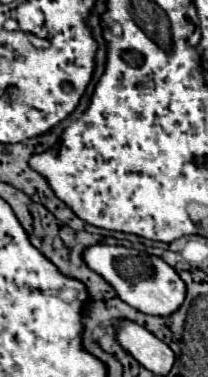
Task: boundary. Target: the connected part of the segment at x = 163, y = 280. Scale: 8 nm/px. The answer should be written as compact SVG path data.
M98 243L98 245L86 247L82 253L82 259L94 273L98 273L108 285L112 285L112 289L118 293L118 297L124 303L132 305L142 313L170 315L182 305L186 297L186 287L184 287L184 281L178 277L178 273L160 257L148 255L144 251Z

